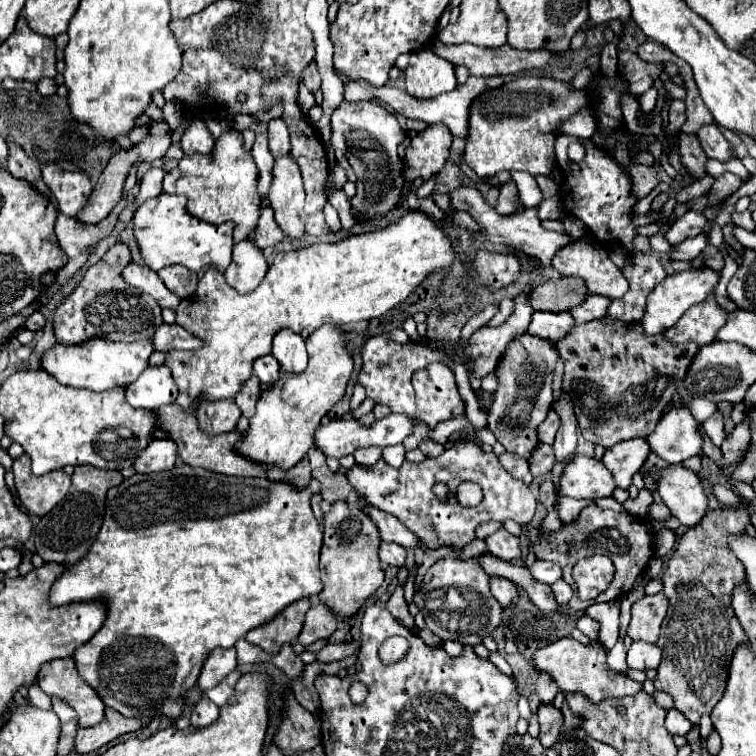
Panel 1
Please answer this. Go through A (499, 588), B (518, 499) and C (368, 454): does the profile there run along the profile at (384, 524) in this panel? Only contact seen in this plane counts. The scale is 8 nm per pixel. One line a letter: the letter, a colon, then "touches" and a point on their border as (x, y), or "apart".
A: apart
B: touches (400, 522)
C: apart

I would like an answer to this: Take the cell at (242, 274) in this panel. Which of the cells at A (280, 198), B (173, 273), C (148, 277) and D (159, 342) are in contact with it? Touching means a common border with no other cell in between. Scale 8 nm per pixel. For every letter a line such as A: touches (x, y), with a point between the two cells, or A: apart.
A: apart
B: apart
C: apart
D: apart

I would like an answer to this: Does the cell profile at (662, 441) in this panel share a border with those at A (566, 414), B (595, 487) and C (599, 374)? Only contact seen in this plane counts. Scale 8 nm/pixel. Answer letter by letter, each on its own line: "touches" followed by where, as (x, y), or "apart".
A: apart
B: apart
C: touches (655, 424)

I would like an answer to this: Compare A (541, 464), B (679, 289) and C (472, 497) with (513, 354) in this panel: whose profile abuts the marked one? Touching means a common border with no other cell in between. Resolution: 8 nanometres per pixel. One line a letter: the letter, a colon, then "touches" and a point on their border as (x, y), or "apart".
A: touches (531, 450)
B: apart
C: apart

